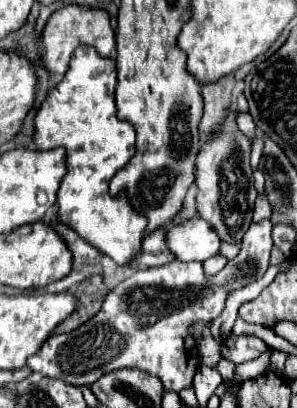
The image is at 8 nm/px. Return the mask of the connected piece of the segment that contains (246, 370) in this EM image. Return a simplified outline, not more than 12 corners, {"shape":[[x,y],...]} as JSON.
{"shape":[[265,350],[259,358],[239,366],[237,376],[229,382],[241,384],[241,378],[255,376],[269,370],[273,350]]}

